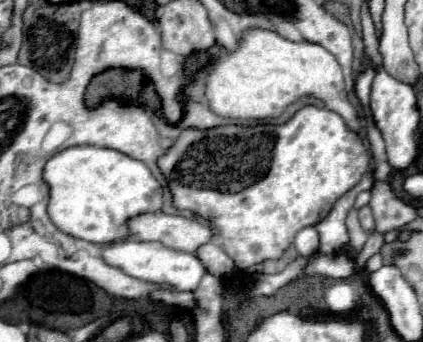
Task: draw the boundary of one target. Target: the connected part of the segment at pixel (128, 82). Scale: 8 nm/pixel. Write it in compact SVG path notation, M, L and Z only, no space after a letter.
M105 69L105 73L93 77L85 93L87 105L95 107L107 97L121 97L161 111L161 99L155 97L153 83L139 69Z

